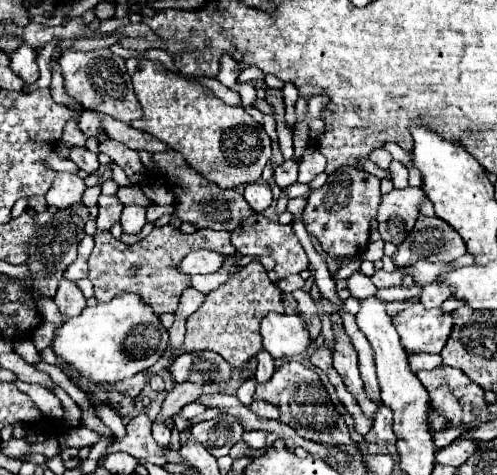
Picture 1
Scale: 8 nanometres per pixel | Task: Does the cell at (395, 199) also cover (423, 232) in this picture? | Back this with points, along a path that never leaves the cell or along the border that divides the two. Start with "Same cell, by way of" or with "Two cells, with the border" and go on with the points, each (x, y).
Two cells, with the border (398, 245), (405, 241), (406, 235), (415, 227), (420, 213)

